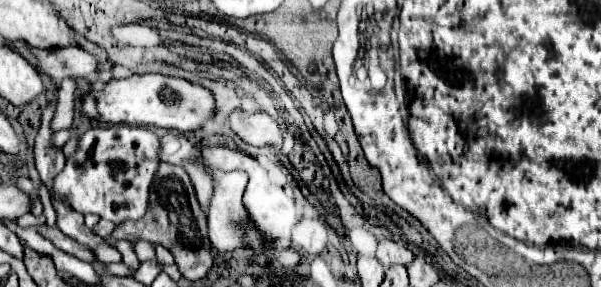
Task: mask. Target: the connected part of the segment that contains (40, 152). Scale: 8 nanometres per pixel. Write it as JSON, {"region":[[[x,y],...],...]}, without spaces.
{"region":[[[41,73],[41,75],[43,75],[45,89],[51,91],[53,97],[49,101],[49,109],[43,111],[43,123],[41,123],[41,129],[39,129],[39,133],[35,137],[35,145],[33,145],[33,159],[35,159],[35,167],[39,171],[41,181],[51,189],[55,175],[65,167],[65,155],[51,145],[51,135],[53,133],[49,129],[49,121],[51,121],[53,111],[55,111],[53,107],[57,103],[57,85],[45,73]]]}

